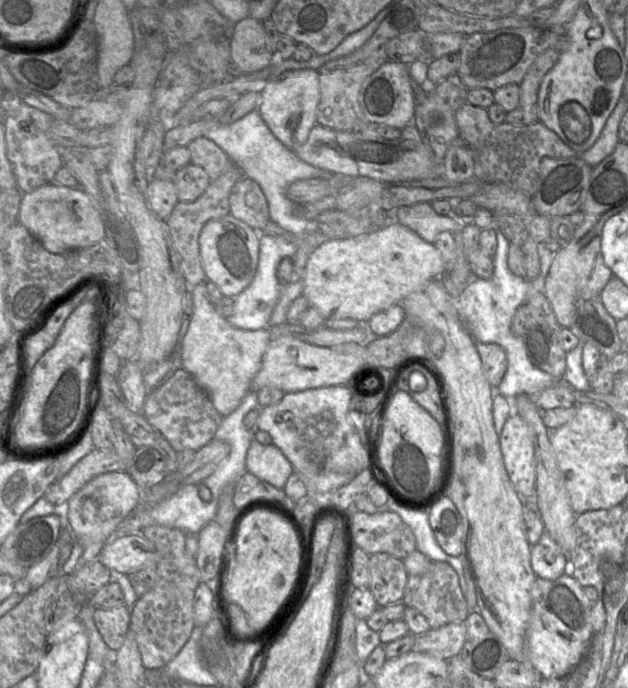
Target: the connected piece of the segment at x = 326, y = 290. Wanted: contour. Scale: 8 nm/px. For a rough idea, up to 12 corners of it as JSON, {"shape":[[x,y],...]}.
{"shape":[[395,221],[328,239],[302,296],[325,320],[366,323],[445,272]]}

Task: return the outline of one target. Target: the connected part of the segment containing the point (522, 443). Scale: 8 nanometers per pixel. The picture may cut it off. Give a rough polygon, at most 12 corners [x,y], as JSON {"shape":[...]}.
{"shape":[[517,413],[499,442],[504,466],[522,498],[534,495],[532,434]]}

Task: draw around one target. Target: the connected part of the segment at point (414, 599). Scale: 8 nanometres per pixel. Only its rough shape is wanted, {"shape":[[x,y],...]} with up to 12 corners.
{"shape":[[432,561],[408,575],[402,603],[430,629],[469,615],[458,576]]}

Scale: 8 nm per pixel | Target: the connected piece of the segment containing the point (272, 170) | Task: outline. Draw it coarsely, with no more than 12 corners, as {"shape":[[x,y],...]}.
{"shape":[[258,109],[204,136],[260,185],[270,219],[297,237],[313,221],[287,197],[331,172],[300,160]]}

